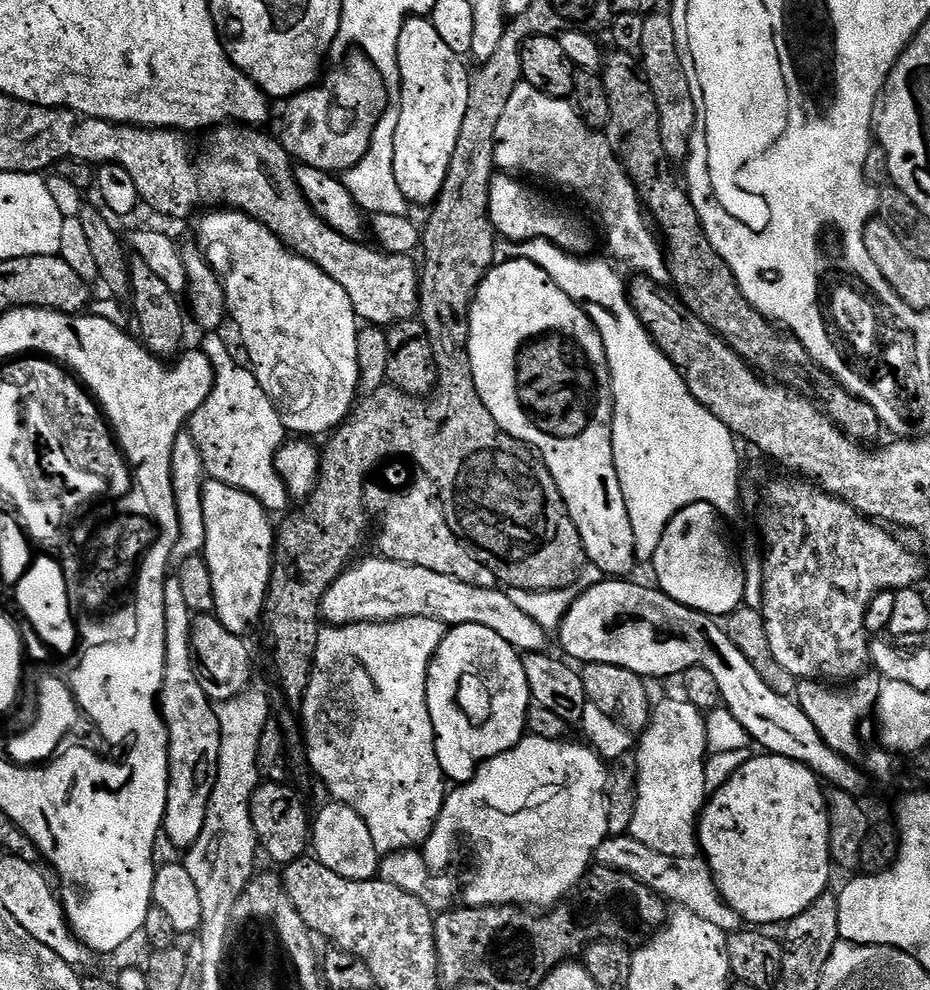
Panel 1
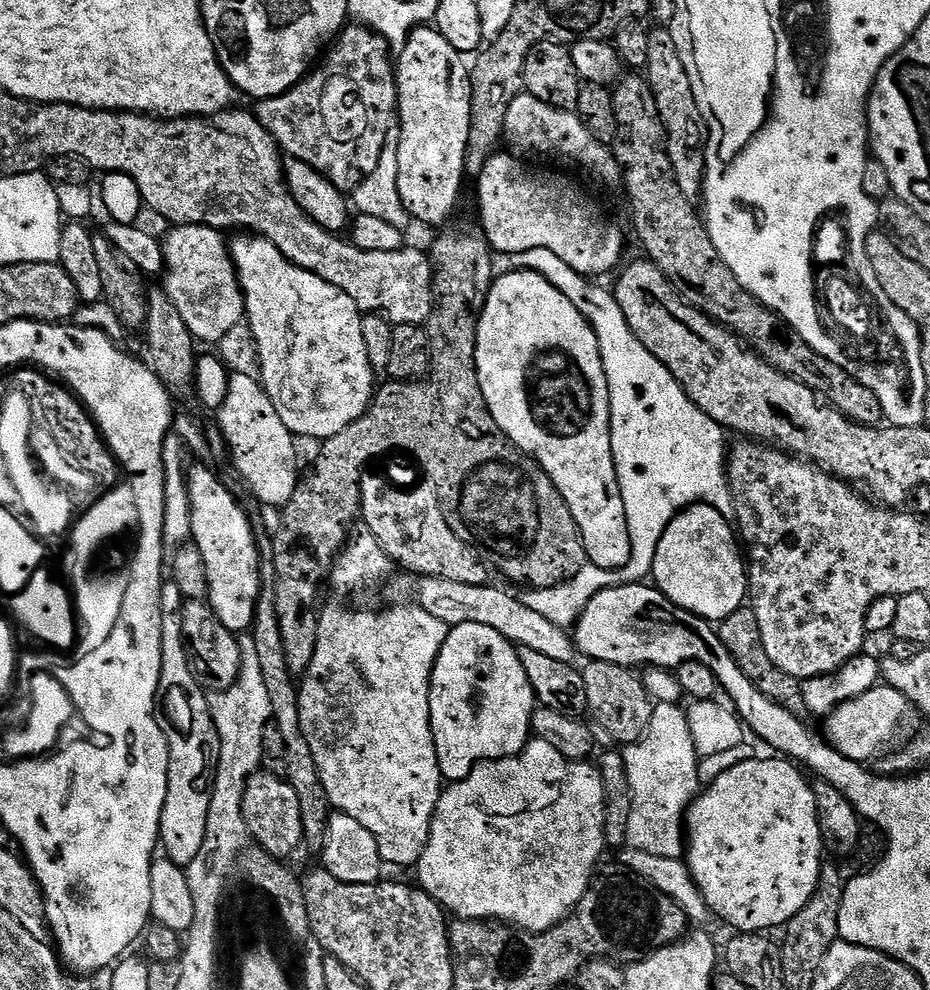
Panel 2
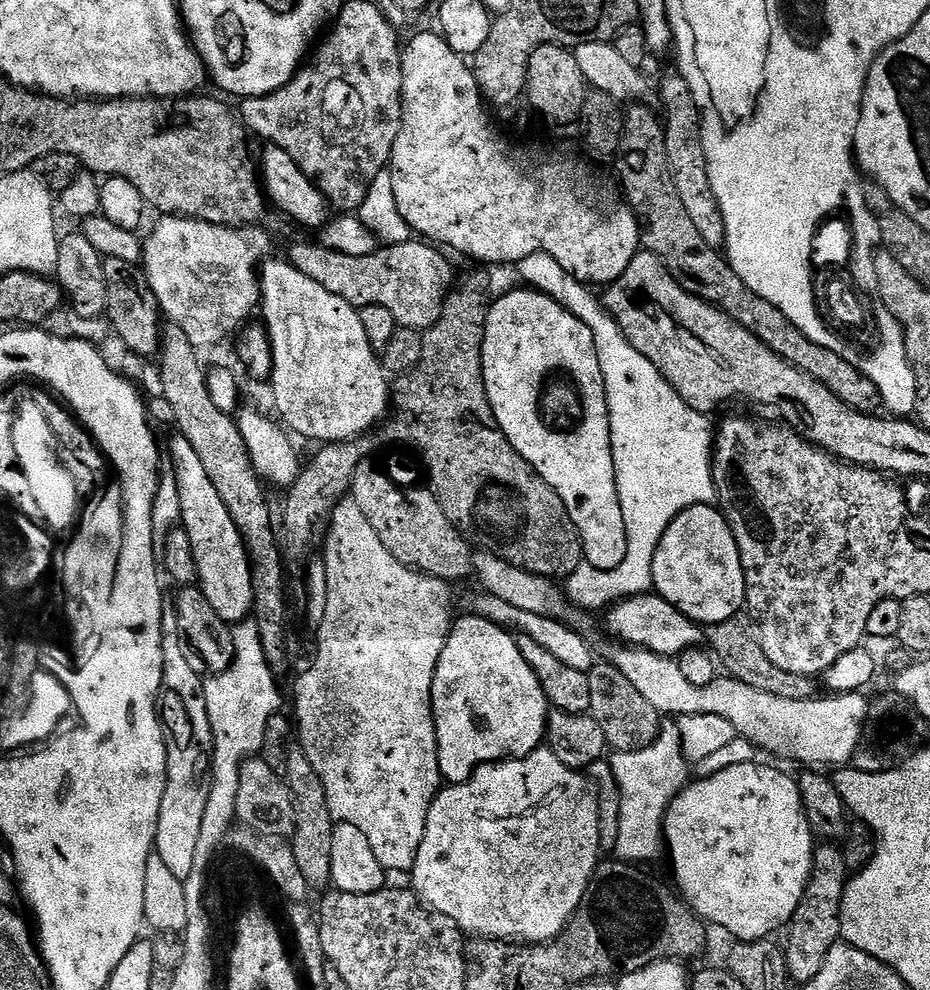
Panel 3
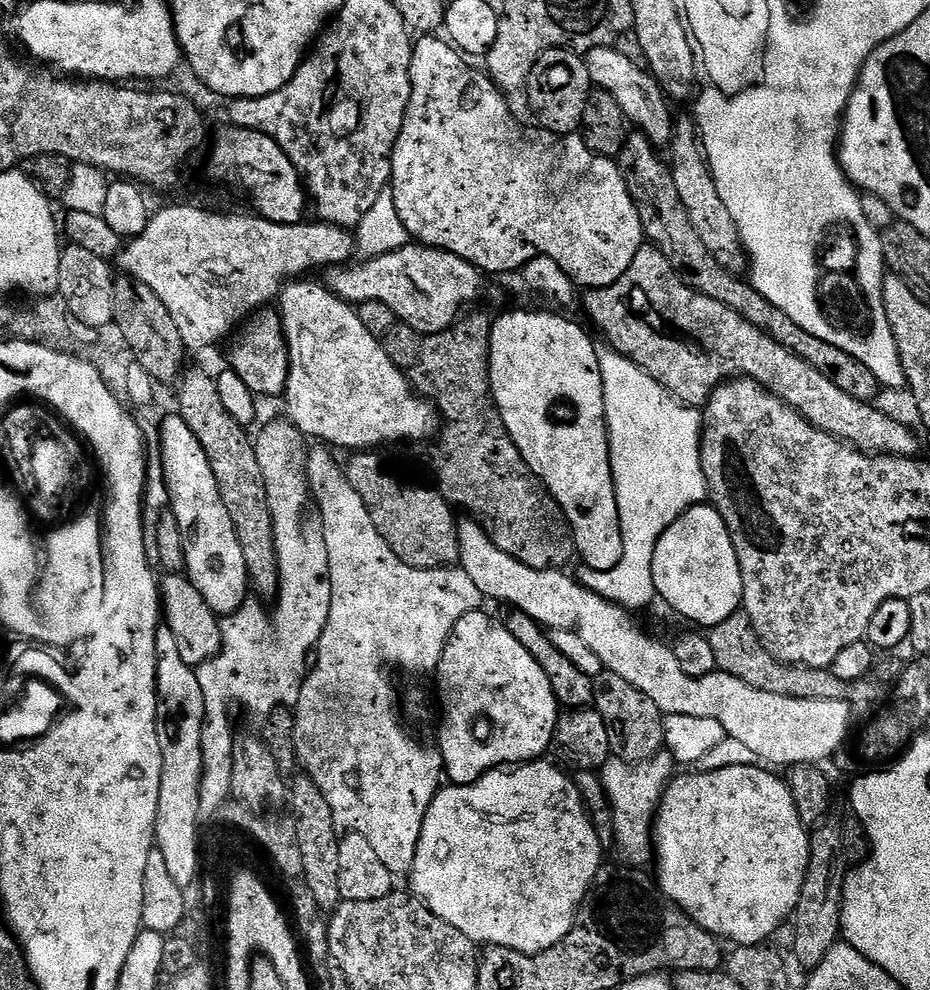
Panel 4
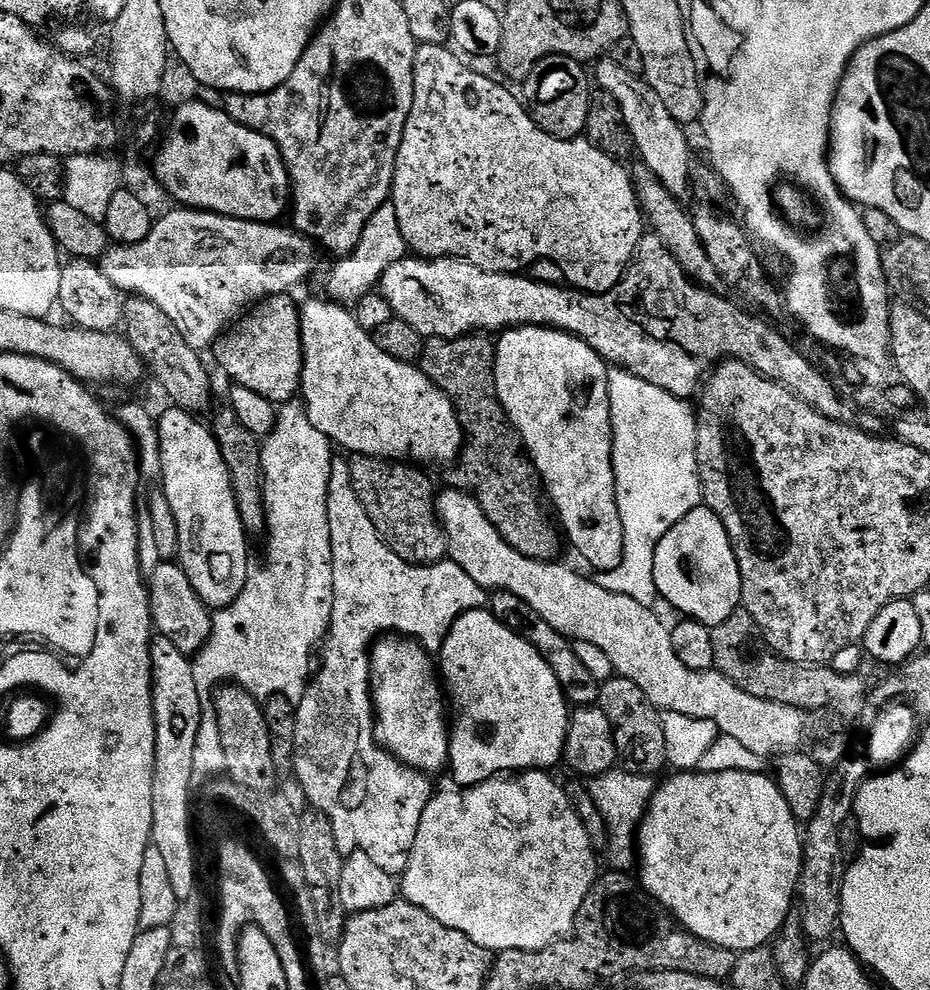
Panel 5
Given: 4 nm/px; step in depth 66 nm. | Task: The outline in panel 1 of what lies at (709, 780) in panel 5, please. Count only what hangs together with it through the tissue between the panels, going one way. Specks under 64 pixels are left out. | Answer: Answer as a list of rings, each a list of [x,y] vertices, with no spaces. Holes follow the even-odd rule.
[[[756,754],[746,762],[746,766],[742,766],[742,770],[738,770],[738,774],[734,774],[734,778],[730,778],[730,782],[726,782],[726,786],[722,786],[718,791],[707,797],[704,811],[700,813],[698,848],[703,859],[708,862],[721,898],[739,914],[745,925],[777,924],[777,926],[783,926],[798,914],[802,914],[802,910],[811,906],[823,892],[829,891],[828,879],[831,878],[832,872],[834,873],[834,865],[830,854],[830,822],[828,821],[828,807],[824,801],[824,793],[825,789],[822,787],[820,777],[814,775],[806,765],[798,763],[797,760],[782,758],[781,756]]]

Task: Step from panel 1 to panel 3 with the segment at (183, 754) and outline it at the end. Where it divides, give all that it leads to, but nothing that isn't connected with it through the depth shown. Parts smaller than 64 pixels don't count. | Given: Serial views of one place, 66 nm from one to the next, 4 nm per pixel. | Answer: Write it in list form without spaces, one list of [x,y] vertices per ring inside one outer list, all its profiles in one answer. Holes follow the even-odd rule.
[[[165,603],[162,614],[162,634],[164,635],[162,638],[163,687],[170,695],[180,699],[180,712],[184,715],[184,720],[177,722],[176,736],[167,737],[168,773],[166,790],[162,794],[162,806],[158,814],[154,855],[162,858],[162,862],[166,862],[167,868],[180,880],[185,880],[190,870],[194,870],[198,834],[202,834],[206,798],[210,798],[214,734],[210,730],[210,714],[206,714],[204,680],[190,667],[190,662],[186,662],[186,654],[182,654],[175,603]]]

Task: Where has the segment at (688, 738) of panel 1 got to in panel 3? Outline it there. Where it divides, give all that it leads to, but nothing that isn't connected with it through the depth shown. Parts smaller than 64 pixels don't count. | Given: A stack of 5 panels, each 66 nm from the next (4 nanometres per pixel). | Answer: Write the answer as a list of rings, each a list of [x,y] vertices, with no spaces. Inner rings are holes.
[[[675,722],[661,723],[658,738],[650,746],[633,752],[612,752],[610,763],[622,798],[615,859],[633,866],[648,866],[666,852],[664,819],[674,798],[689,783],[690,762],[682,750],[682,738]]]

